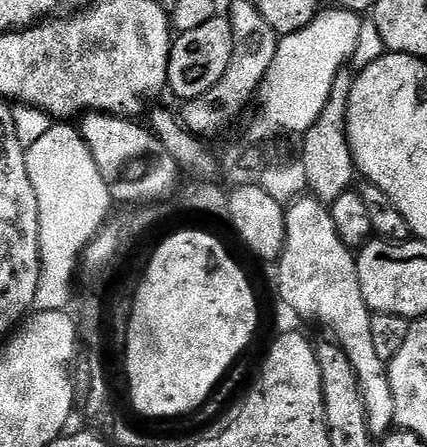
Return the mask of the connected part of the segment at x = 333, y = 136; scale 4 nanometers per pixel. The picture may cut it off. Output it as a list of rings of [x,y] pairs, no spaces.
[[[344,73],[336,76],[323,112],[301,138],[303,146],[299,160],[305,168],[307,190],[326,206],[335,203],[338,196],[350,191],[353,176],[356,177],[357,174],[347,138],[348,94],[351,91],[351,82],[349,78],[345,78]]]

